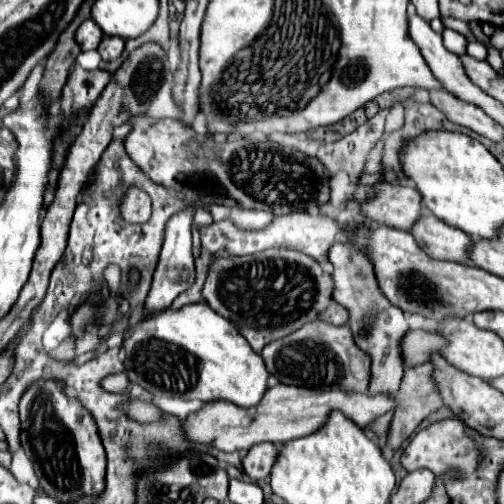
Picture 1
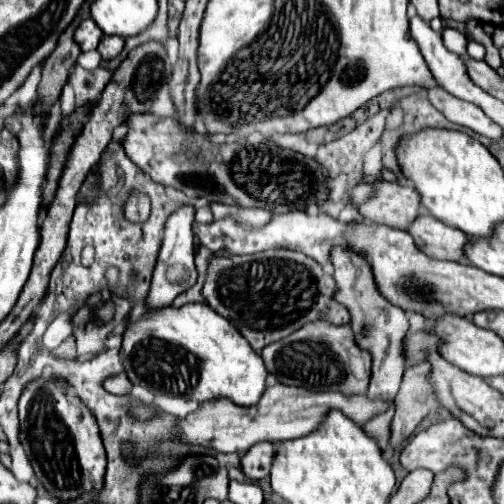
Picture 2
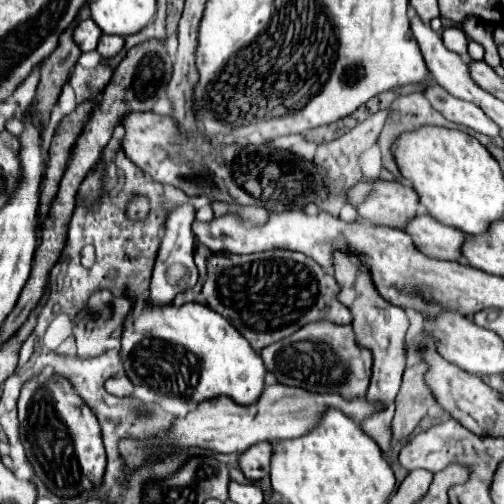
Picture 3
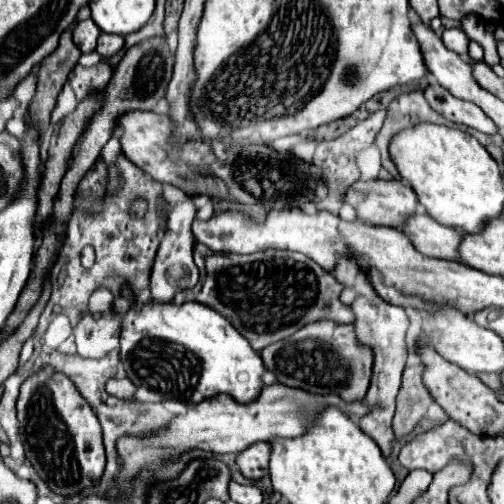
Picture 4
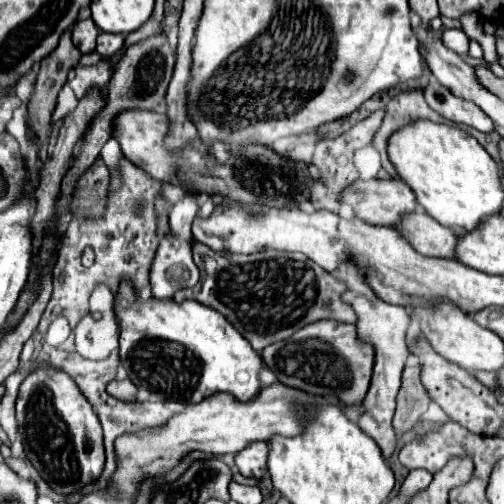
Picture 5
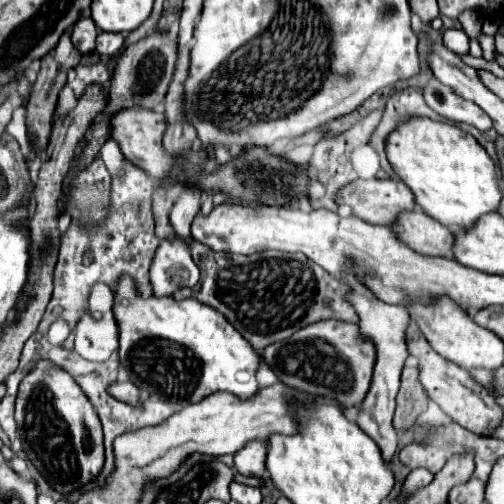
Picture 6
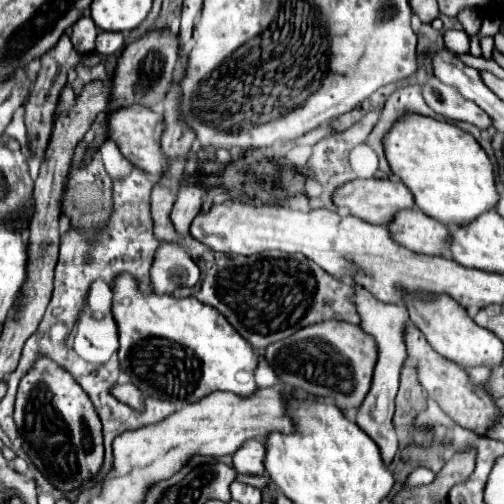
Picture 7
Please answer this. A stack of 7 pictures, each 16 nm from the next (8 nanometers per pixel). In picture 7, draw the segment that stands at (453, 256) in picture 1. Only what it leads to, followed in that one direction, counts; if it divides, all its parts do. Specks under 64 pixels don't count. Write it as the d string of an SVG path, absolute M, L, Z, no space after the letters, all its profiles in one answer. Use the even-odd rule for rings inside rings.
M420 210L398 212L388 228L396 242L418 254L450 256L450 230Z

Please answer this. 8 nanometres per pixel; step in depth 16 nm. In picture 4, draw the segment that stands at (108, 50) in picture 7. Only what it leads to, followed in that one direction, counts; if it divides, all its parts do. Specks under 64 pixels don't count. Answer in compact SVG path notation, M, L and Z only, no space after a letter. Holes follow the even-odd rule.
M102 34L96 52L98 52L102 58L112 58L112 56L118 54L122 48L124 48L124 38L122 38L122 36L118 36L118 34Z

